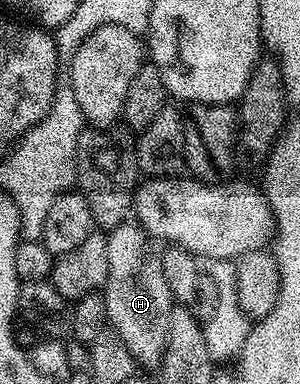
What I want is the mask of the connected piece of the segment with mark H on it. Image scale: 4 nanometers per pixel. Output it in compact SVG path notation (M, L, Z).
M128 220L107 234L109 276L101 293L107 309L107 320L114 337L129 348L140 367L158 367L163 361L169 340L169 316L173 299L165 275L161 273L161 260L154 250L152 239L138 221Z

